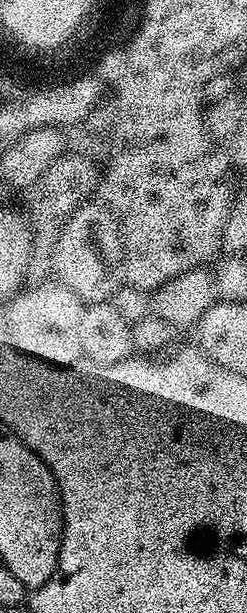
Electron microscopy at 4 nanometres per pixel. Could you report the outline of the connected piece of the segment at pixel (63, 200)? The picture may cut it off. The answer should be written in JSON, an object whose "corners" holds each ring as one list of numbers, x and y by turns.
{"corners":[[66,151,62,153,47,171,33,186,27,208,27,220,31,227,31,259,27,262,26,286,38,285,50,280,54,276,53,264,55,263,55,243,59,243,59,234,71,219,73,212,86,201,94,196,93,193,99,189,99,169,89,157,81,153]]}

